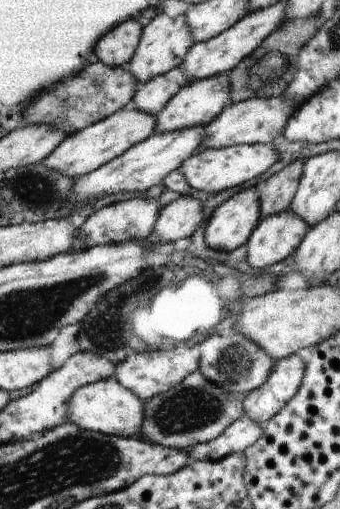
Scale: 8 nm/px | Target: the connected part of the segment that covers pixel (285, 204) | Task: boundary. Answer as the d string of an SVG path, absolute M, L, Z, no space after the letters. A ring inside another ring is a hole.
M303 160L293 161L285 169L280 168L262 181L257 188L261 219L279 215L290 209L303 174L303 167Z

